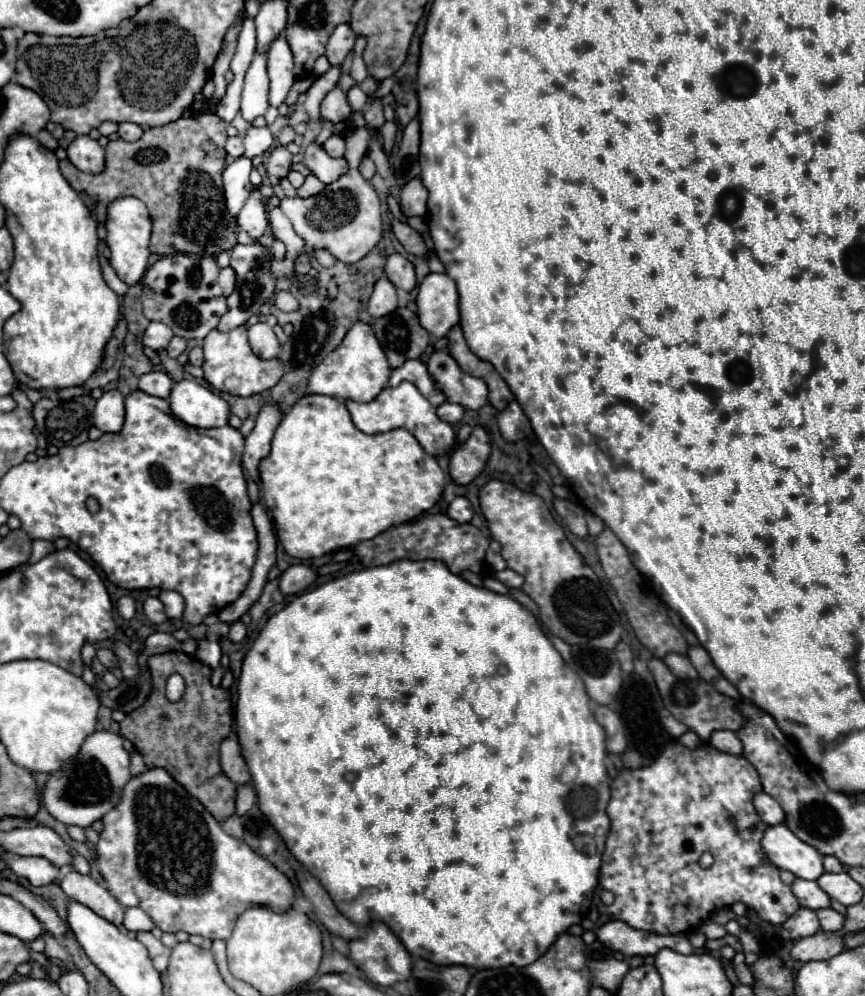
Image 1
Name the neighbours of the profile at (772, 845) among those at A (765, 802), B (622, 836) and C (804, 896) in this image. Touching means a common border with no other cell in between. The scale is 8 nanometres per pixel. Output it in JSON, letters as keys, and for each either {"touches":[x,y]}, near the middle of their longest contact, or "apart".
{"A":{"touches":[775,825]},"B":{"touches":[761,840]},"C":{"touches":[805,879]}}

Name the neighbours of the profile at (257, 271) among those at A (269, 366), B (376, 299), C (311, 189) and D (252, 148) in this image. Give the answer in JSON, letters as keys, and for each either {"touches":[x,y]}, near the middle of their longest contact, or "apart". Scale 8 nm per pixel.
{"A":{"touches":[230,329]},"B":"apart","C":"apart","D":"apart"}

